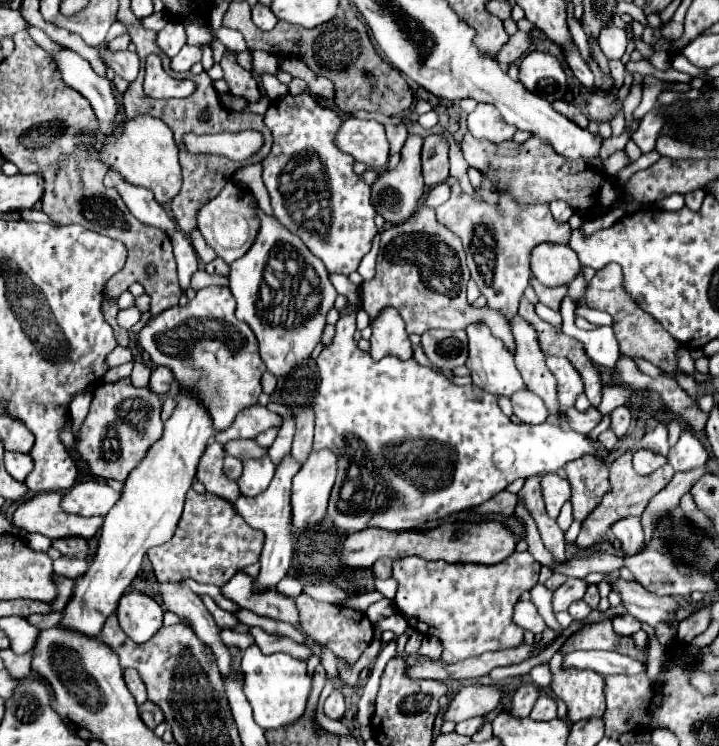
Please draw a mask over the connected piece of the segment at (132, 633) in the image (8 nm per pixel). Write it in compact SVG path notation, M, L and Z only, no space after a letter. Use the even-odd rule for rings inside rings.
M129 591L121 597L117 617L121 629L137 643L151 639L163 625L161 605L143 591Z

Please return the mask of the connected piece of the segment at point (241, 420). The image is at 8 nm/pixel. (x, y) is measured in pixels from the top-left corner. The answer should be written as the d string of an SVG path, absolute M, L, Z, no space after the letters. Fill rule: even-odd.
M255 405L255 407L245 409L243 413L239 413L235 423L227 431L217 433L215 439L223 445L229 441L235 441L235 439L255 439L259 433L263 433L271 427L281 427L283 421L285 419L281 415L271 413L267 407Z

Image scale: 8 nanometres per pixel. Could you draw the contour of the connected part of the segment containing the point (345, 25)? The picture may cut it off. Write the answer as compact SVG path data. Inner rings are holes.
M233 1L223 17L223 25L241 31L251 51L269 51L275 53L277 57L303 59L317 75L331 79L335 85L333 101L343 113L363 109L363 111L379 111L385 115L397 115L413 105L413 89L409 87L407 81L403 83L403 75L391 63L387 65L387 61L379 57L379 53L371 45L367 23L357 13L341 13L339 17L315 29L305 29L293 23L279 21L273 31L261 31L255 27L251 19L249 3ZM363 71L373 73L375 87L369 87L369 83L361 77Z

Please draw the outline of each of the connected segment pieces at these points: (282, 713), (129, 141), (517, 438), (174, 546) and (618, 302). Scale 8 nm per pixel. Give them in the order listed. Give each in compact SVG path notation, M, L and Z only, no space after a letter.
M251 645L243 653L241 669L245 673L245 697L253 707L253 717L261 729L277 729L297 723L305 713L307 699L311 693L311 675L307 671L307 663L295 659L287 653L263 655L257 645Z
M151 115L125 119L121 139L117 139L113 147L111 143L113 143L113 137L109 137L109 141L103 147L103 151L107 153L105 163L109 167L115 167L129 183L151 189L159 205L169 203L177 195L177 191L181 189L181 179L183 179L181 163L179 163L179 147L173 139L171 129L161 119Z
M355 315L341 317L335 325L333 343L325 345L317 357L321 383L319 395L313 403L313 451L331 449L339 455L339 471L327 515L347 533L367 527L389 531L419 529L427 521L437 521L455 511L485 503L519 477L527 479L531 475L557 473L565 463L579 459L585 453L607 457L601 443L589 443L587 435L575 433L557 421L541 425L511 423L511 419L499 409L495 395L489 395L475 385L459 387L431 367L419 365L415 359L399 361L397 357L385 357L381 361L373 361L369 353L357 347L353 333Z
M189 489L185 509L179 519L177 531L169 543L151 547L147 557L159 581L193 579L197 583L211 583L223 587L233 575L243 571L245 565L257 563L263 547L263 533L245 523L233 505L213 493L199 495Z
M611 263L603 271L597 271L597 275L589 283L589 291L585 291L585 305L589 309L605 311L613 317L613 331L615 331L615 337L619 341L619 349L621 349L623 357L645 359L645 361L657 365L659 369L663 369L669 377L677 377L681 373L681 369L677 365L679 363L677 361L677 351L679 351L681 345L651 315L641 311L633 303L633 299L625 293L619 265Z

